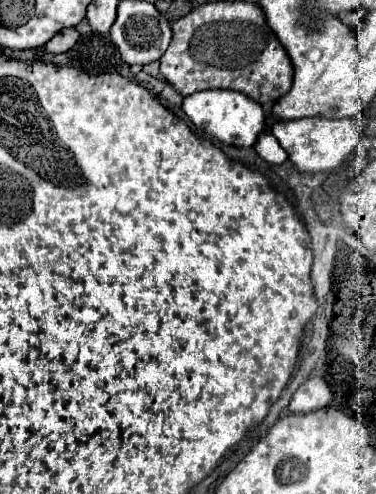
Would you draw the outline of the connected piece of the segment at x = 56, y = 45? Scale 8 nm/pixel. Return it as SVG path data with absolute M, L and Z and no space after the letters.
M66 28L66 30L60 30L44 48L50 54L62 54L70 50L76 44L76 40L78 40L78 32L74 28Z

